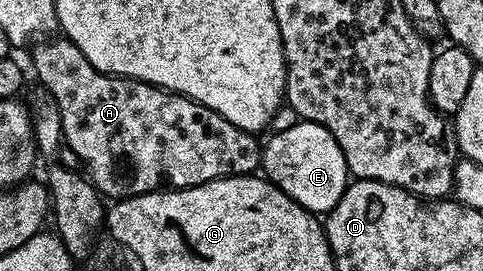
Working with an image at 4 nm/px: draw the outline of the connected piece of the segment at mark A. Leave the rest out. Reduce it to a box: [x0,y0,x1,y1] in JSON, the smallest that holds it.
[33,36,262,200]

